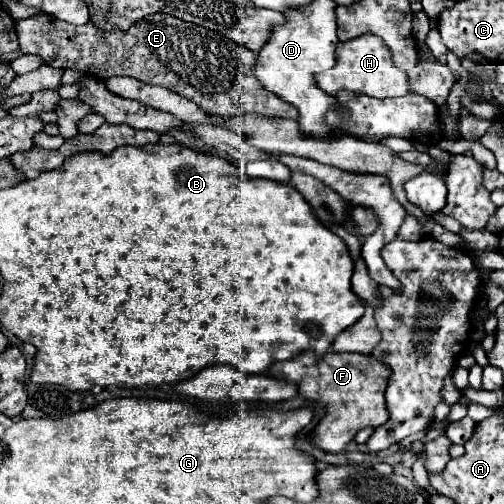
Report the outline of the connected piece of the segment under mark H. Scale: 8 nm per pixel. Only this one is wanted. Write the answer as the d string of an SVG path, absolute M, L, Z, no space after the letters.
M361 35L357 39L345 41L337 45L335 51L335 67L317 73L317 85L321 89L325 89L329 95L335 95L339 91L353 91L353 93L363 93L369 97L377 97L377 99L385 99L385 97L399 97L409 93L409 77L403 69L397 69L393 59L391 59L391 51L387 49L387 45L383 43L381 37L377 35Z

